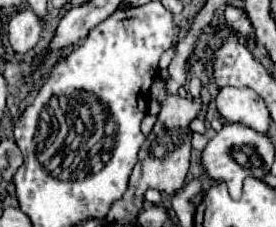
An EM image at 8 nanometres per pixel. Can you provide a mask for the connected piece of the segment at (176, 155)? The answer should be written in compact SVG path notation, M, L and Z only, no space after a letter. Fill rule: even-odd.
M163 95L159 99L161 111L153 131L147 135L143 147L139 149L139 163L135 165L135 197L143 199L147 189L157 189L165 195L175 195L183 185L189 169L191 157L191 129L189 121L195 119L201 111L197 101L181 99L179 95Z

